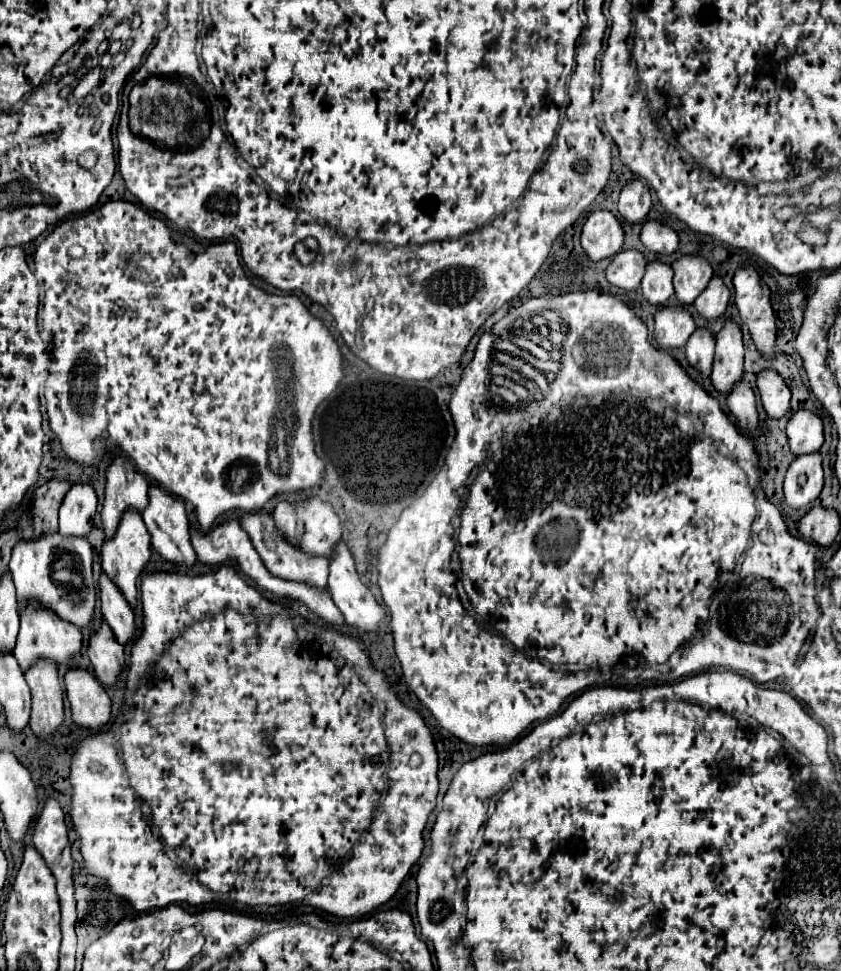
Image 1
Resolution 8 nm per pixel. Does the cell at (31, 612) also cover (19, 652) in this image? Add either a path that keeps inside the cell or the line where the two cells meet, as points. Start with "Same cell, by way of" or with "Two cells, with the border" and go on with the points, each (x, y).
Same cell, by way of (25, 632)

